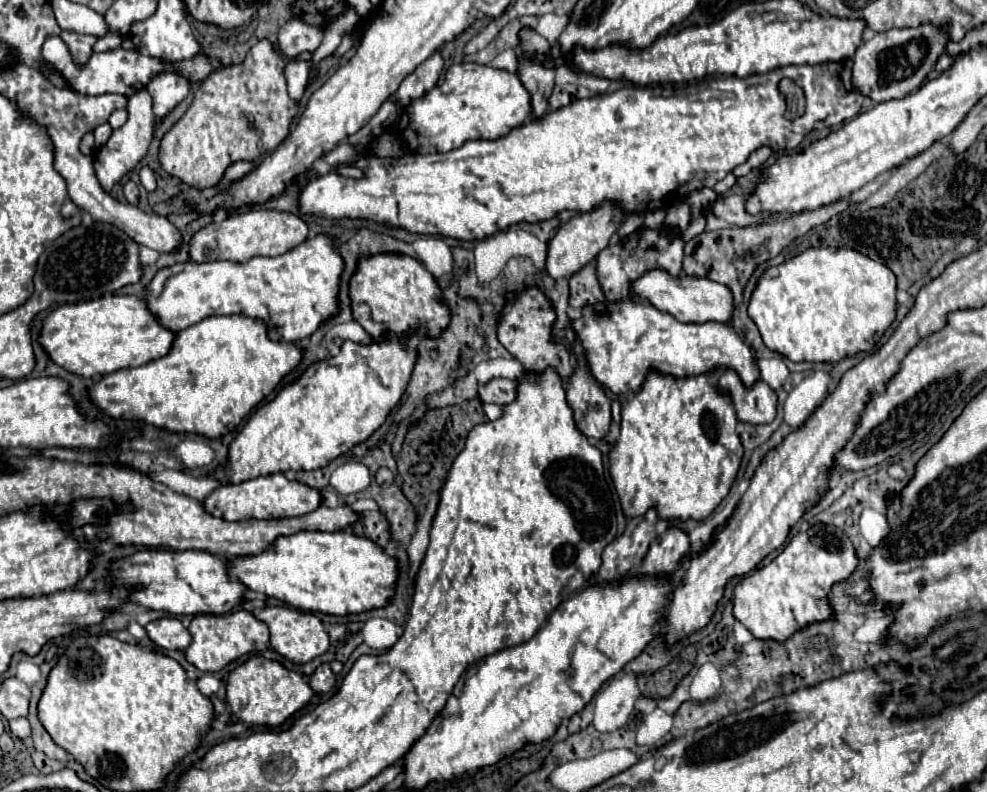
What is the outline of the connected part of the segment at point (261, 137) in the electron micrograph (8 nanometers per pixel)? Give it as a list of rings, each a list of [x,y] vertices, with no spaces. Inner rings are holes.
[[[264,38],[248,50],[242,64],[218,68],[200,84],[200,88],[194,94],[194,102],[188,106],[184,116],[164,134],[160,142],[158,150],[160,166],[170,176],[176,176],[188,186],[194,186],[198,190],[216,186],[230,164],[238,160],[258,160],[264,152],[274,150],[288,136],[298,106],[300,102],[292,100],[286,92],[284,58],[274,50],[272,42]]]

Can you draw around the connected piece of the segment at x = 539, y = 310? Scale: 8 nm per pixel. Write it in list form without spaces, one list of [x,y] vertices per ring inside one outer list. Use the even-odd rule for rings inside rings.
[[[528,288],[512,304],[506,304],[502,312],[502,320],[498,324],[498,340],[516,360],[520,360],[526,372],[544,372],[546,368],[554,368],[562,378],[564,388],[568,388],[568,378],[574,372],[574,368],[566,348],[550,342],[554,318],[556,314],[550,308],[548,298],[538,288]]]

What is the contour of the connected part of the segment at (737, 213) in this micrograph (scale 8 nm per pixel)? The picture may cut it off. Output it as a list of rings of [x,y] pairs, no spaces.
[[[740,194],[740,196],[728,196],[728,198],[720,198],[714,202],[714,206],[708,212],[708,222],[706,222],[706,230],[718,230],[718,228],[730,228],[732,224],[736,226],[752,226],[758,224],[766,218],[770,218],[772,214],[762,212],[756,216],[750,216],[744,210],[744,202],[746,202],[748,194]]]

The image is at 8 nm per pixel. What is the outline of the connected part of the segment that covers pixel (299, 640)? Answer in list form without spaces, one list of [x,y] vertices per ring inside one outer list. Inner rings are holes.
[[[266,606],[258,614],[258,618],[270,628],[270,648],[292,662],[308,662],[316,656],[322,656],[328,650],[328,632],[322,620],[312,612],[300,612],[284,606]]]

